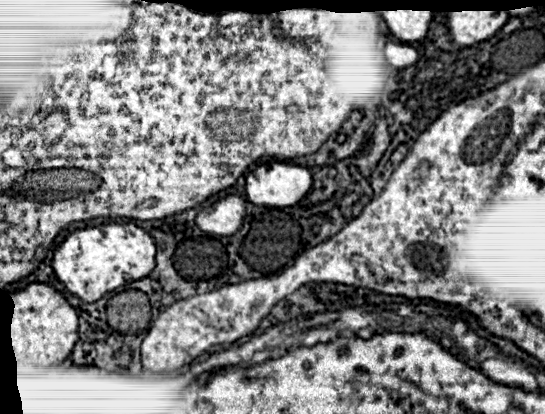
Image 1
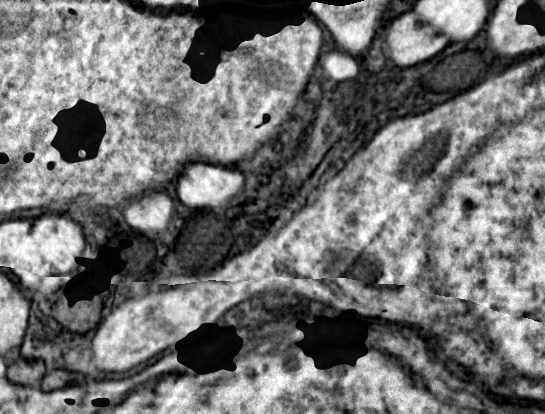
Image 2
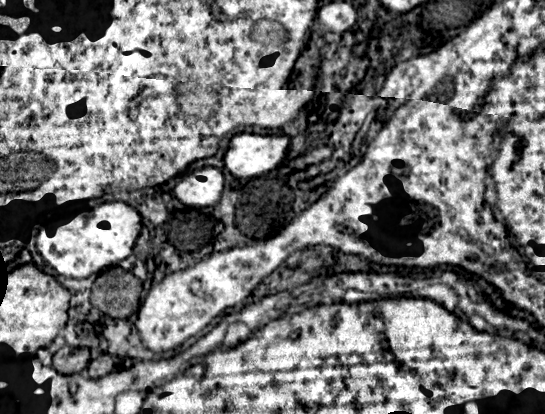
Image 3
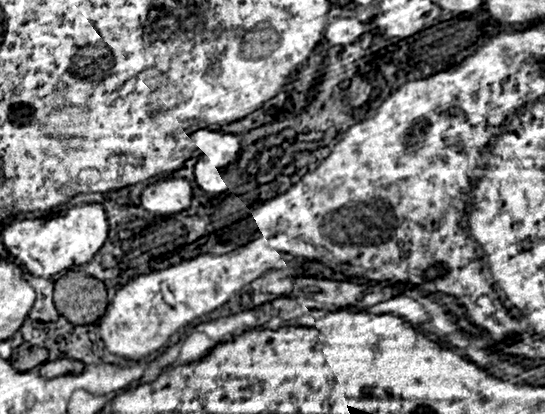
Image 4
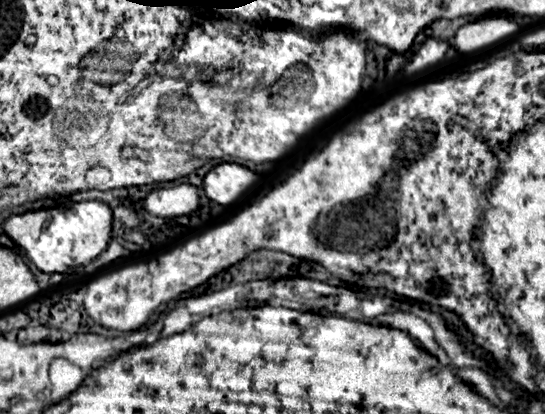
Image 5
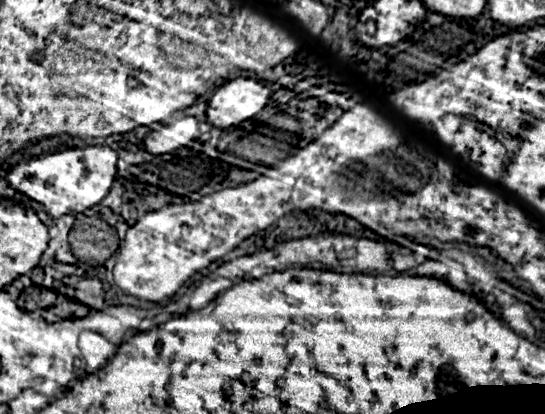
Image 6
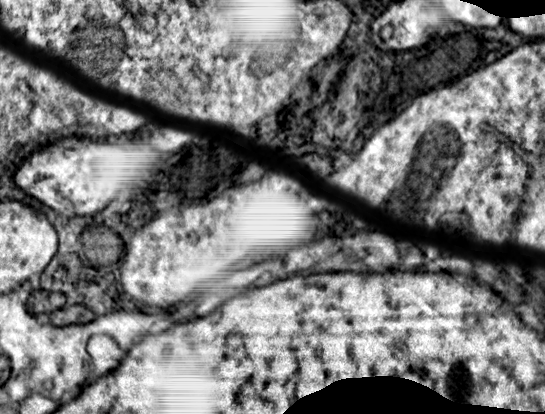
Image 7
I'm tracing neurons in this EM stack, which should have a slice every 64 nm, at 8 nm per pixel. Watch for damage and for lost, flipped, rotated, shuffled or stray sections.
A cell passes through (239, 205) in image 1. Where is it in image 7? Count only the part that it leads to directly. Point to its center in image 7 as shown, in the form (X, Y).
(168, 138)

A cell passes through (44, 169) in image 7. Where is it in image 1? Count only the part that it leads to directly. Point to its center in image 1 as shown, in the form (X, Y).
(98, 260)

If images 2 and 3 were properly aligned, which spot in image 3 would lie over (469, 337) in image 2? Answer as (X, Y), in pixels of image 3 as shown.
(508, 274)

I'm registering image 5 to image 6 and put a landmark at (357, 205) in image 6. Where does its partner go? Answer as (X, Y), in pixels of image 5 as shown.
(326, 251)

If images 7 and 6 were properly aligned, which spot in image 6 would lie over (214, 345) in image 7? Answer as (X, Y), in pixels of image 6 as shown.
(205, 340)

